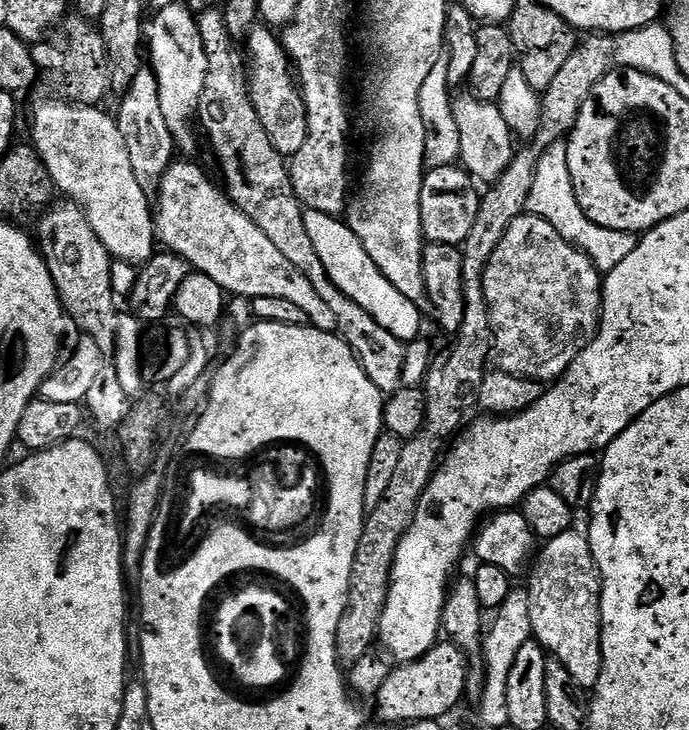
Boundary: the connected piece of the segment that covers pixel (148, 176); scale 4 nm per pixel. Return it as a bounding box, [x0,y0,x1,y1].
[116,66,176,202]

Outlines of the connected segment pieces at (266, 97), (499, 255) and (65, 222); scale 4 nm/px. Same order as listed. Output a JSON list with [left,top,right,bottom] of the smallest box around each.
[[246,26,308,158],[484,214,602,382],[38,199,130,433]]

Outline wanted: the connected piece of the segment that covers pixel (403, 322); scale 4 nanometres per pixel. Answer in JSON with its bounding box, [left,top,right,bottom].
[304,210,421,342]

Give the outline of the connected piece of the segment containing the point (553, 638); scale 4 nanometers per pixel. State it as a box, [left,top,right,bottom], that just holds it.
[526,530,602,689]

